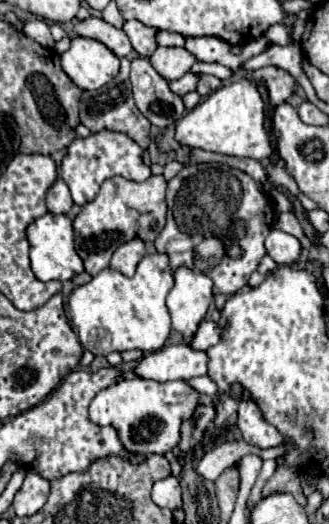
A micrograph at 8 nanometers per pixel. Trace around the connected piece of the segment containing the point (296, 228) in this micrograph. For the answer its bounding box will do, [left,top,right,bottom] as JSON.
[274,212,304,238]

